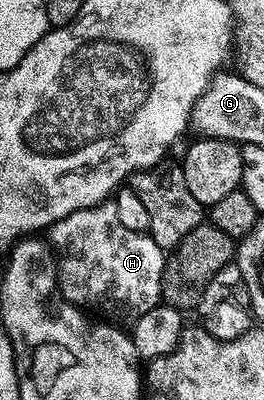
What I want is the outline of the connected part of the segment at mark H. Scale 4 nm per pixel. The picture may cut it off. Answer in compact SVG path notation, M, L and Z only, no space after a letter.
M107 199L100 205L72 211L72 215L51 225L48 230L48 244L58 263L58 292L62 298L83 310L95 309L99 318L122 327L130 327L140 319L140 315L152 311L152 307L162 301L162 276L167 254L156 244L149 232L137 233L124 227L120 223L113 200Z

